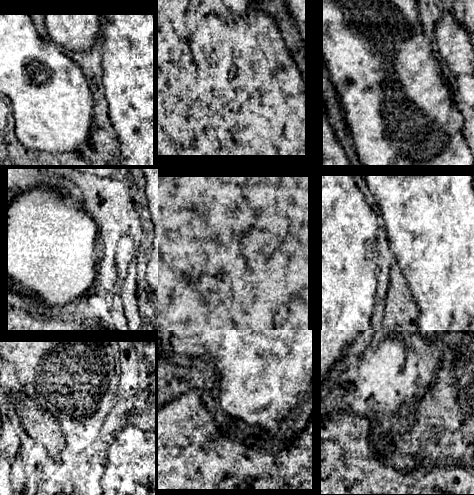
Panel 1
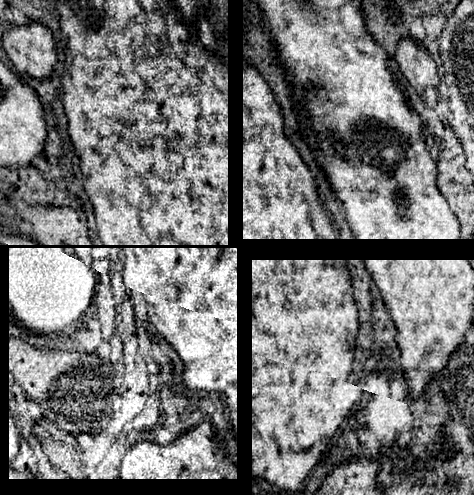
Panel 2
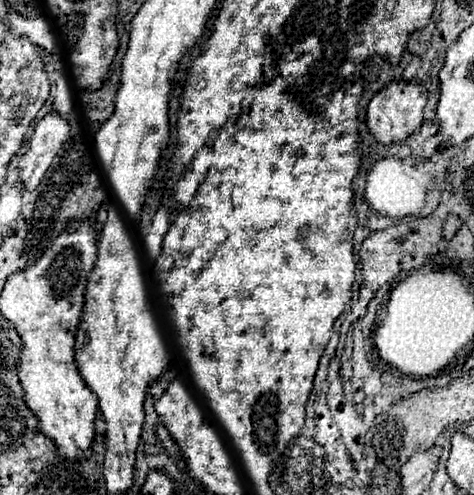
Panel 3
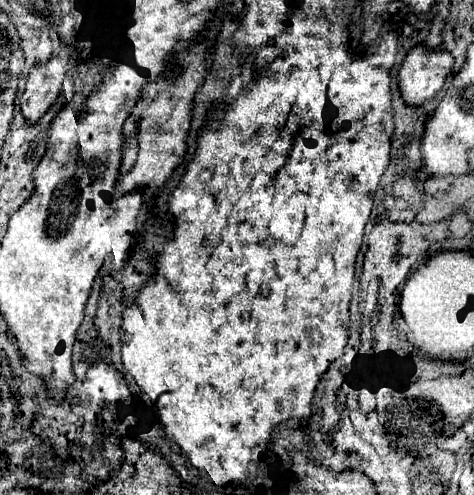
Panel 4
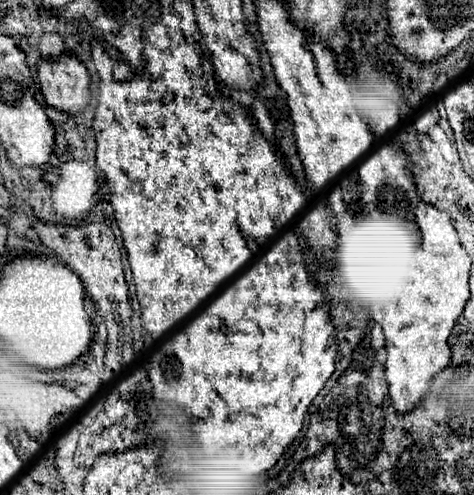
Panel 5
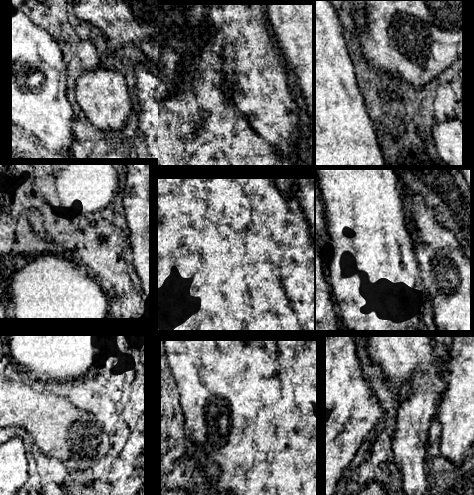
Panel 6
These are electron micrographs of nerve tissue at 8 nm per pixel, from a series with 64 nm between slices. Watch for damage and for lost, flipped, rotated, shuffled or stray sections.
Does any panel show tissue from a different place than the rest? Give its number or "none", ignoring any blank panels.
none

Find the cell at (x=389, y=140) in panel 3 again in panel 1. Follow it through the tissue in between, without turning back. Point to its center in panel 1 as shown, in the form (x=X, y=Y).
(x=74, y=24)

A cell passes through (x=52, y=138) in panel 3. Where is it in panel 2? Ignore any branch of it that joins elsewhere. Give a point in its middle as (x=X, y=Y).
(x=418, y=65)

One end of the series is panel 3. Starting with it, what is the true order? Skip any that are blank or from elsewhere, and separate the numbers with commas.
3, 6, 5, 4, 2, 1

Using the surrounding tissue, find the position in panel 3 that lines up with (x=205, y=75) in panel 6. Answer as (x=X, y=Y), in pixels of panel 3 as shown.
(x=282, y=66)

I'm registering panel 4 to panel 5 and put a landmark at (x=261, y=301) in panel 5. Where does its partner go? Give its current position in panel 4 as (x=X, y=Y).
(x=204, y=323)

